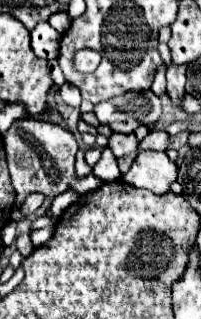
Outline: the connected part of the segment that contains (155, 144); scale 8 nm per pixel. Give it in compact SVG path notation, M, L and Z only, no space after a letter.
M151 130L141 142L139 142L139 152L141 150L167 150L171 142L171 136L165 130Z

